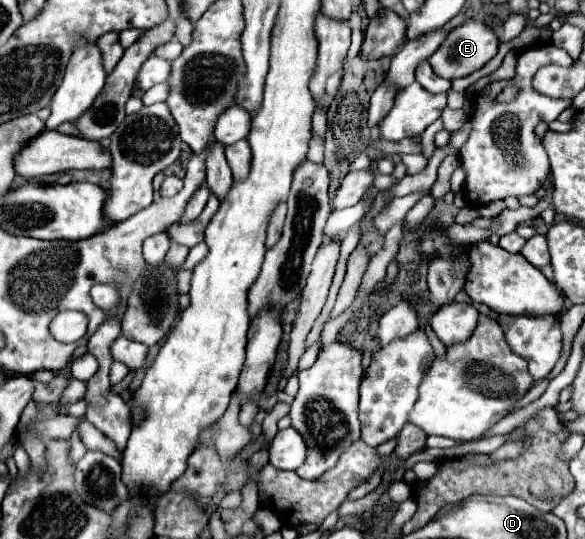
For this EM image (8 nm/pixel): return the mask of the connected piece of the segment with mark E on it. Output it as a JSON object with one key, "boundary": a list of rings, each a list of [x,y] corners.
{"boundary":[[[468,18],[446,36],[444,44],[430,56],[430,64],[436,74],[442,74],[442,78],[448,78],[448,80],[468,76],[474,70],[480,70],[488,60],[492,60],[496,56],[498,44],[500,42],[492,28],[488,28],[482,20]]]}

